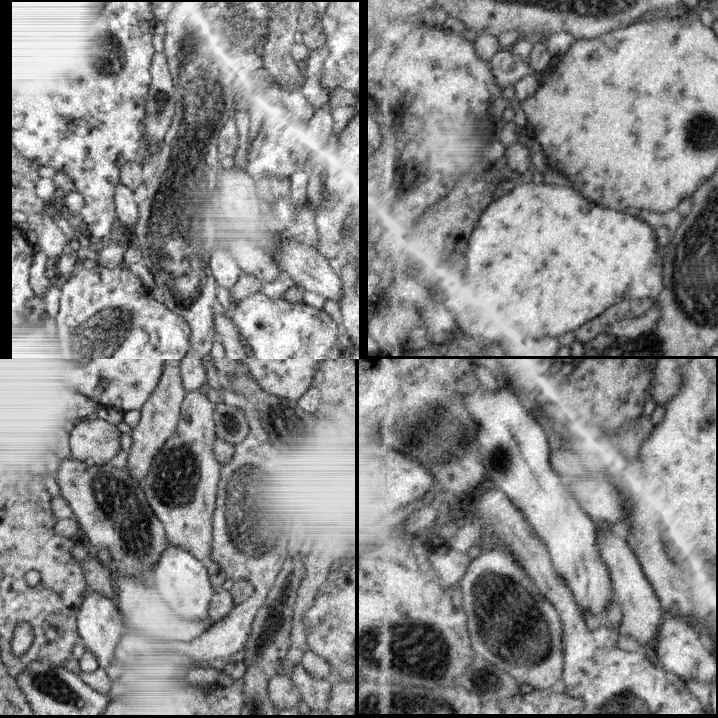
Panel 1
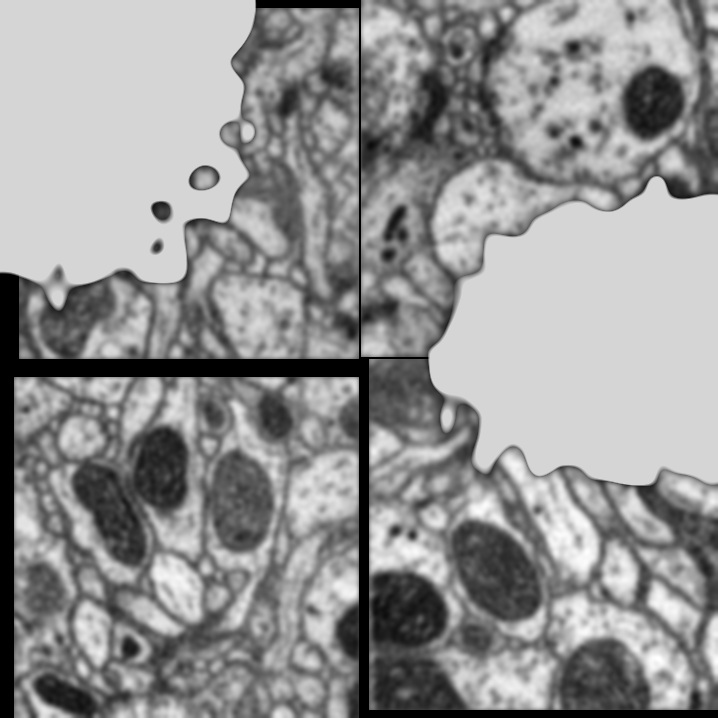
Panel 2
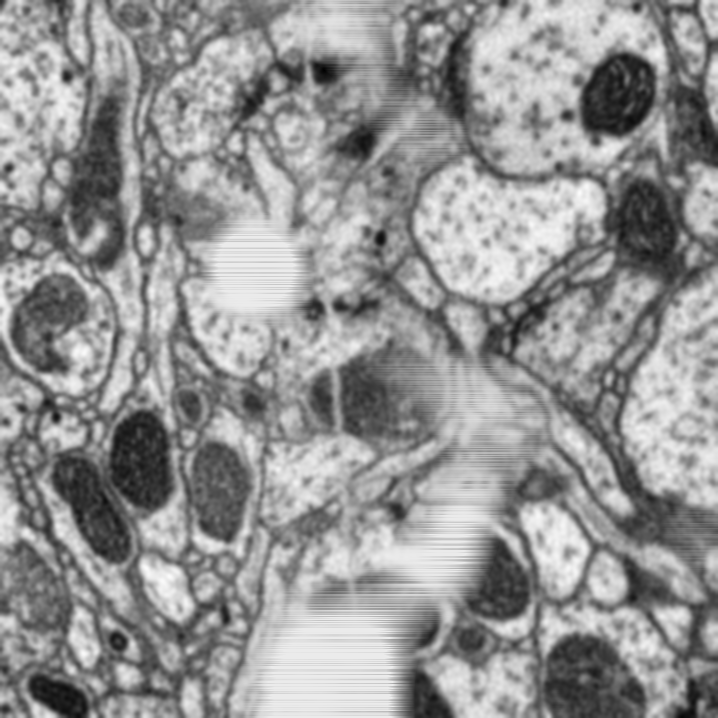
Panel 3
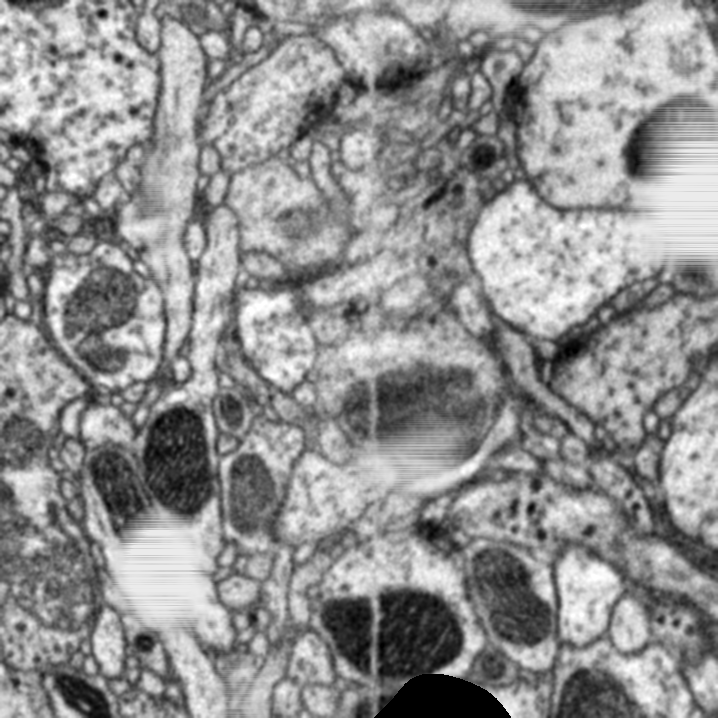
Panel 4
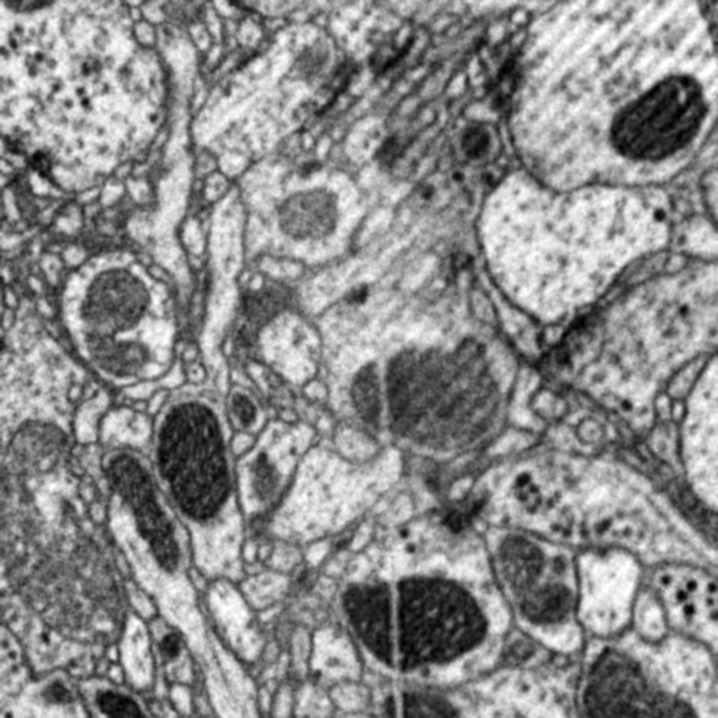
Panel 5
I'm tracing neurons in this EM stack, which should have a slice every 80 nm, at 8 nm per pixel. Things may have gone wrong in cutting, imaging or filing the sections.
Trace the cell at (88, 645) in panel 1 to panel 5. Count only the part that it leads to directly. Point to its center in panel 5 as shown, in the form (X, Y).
(136, 662)

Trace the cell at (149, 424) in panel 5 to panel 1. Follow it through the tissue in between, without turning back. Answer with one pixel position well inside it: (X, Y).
(94, 442)

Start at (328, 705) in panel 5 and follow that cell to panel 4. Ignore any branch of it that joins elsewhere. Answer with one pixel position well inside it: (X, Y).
(287, 702)

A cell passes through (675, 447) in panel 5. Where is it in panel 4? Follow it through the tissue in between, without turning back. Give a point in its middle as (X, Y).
(647, 461)

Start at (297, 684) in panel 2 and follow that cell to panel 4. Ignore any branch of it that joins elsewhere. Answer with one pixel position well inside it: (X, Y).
(322, 701)

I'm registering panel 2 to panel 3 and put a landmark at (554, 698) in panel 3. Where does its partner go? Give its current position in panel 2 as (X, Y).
(563, 702)

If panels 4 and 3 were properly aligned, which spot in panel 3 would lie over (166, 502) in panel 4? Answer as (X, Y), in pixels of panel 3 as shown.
(136, 503)

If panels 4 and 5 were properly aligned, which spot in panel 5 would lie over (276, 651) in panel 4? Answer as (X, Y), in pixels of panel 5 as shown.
(298, 643)

